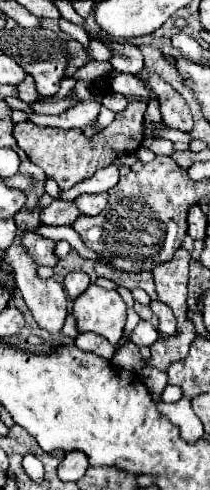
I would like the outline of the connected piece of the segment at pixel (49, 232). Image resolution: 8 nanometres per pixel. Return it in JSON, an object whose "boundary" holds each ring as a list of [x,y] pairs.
{"boundary":[[[41,224],[41,226],[37,226],[37,228],[31,230],[31,232],[41,234],[44,238],[51,239],[55,242],[65,240],[69,242],[70,246],[83,258],[96,260],[108,265],[108,262],[104,258],[99,257],[93,249],[83,243],[79,234],[77,234],[70,225],[45,226],[45,224]]]}

